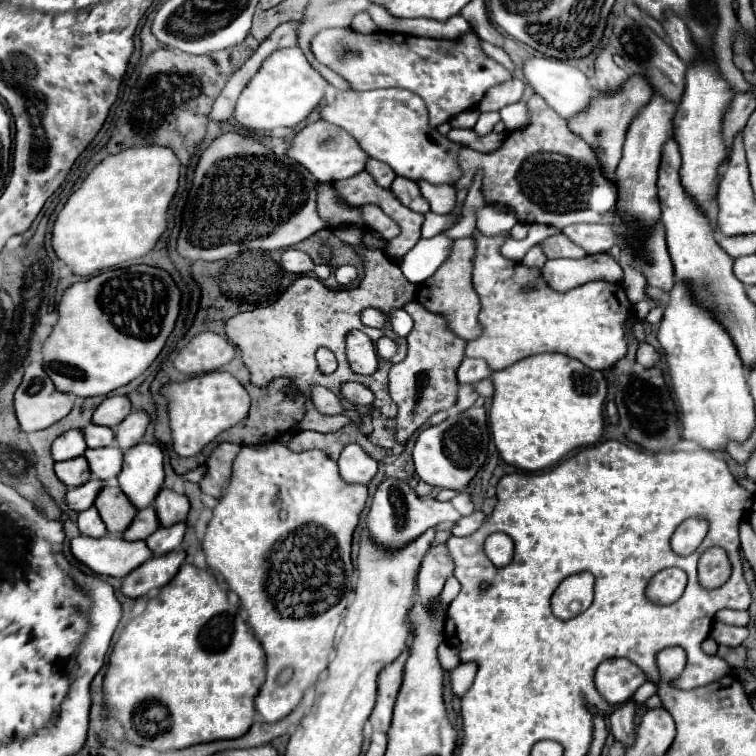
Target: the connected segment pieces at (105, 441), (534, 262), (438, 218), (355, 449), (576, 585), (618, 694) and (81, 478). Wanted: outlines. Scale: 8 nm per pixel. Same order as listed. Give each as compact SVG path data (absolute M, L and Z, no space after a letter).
M88 423L82 429L82 433L84 433L84 439L86 439L88 447L106 447L106 445L114 443L114 431L108 429L108 427Z
M532 247L524 255L524 259L522 259L522 265L528 265L528 267L542 267L544 263L546 263L546 257L544 257L544 253L542 253L540 247Z
M426 213L426 221L422 225L422 237L434 237L436 233L450 227L454 219L450 215L438 215L438 213Z
M350 443L340 453L338 467L340 467L342 479L346 479L348 483L364 483L364 485L368 485L370 479L378 471L378 461L372 459L360 445Z
M576 573L566 577L552 595L552 613L558 619L572 619L584 613L592 605L594 597L594 575Z
M608 659L596 669L596 687L610 705L628 701L644 681L646 675L642 669L628 659Z
M84 457L56 463L56 465L54 465L54 473L56 473L58 479L62 479L62 483L66 483L68 487L78 487L78 485L82 485L82 483L86 483L86 481L90 479L88 463L86 463Z

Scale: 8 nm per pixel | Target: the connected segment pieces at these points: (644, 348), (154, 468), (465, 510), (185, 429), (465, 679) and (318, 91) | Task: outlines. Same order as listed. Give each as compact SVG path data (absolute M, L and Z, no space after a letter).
M642 343L642 345L638 347L636 361L638 361L638 363L642 363L644 367L656 367L656 365L660 363L660 353L658 353L652 345Z
M138 443L124 453L124 467L118 475L120 489L136 509L154 503L164 483L164 455L158 445Z
M458 493L454 499L452 499L452 505L458 509L458 512L464 515L470 515L474 511L474 505L472 505L472 499L468 493Z
M224 371L206 373L200 377L196 375L180 383L168 383L160 389L160 393L168 399L172 447L180 457L196 455L214 437L218 437L222 431L244 419L250 407L250 397L246 389L230 373Z
M460 663L452 673L450 673L450 683L452 683L452 691L462 697L474 681L476 675L476 665L474 663Z
M298 47L278 49L274 55L270 55L258 73L250 79L250 83L244 87L234 119L250 129L250 131L272 131L276 127L294 127L306 119L306 115L322 101L324 87L328 83L310 67L304 53Z

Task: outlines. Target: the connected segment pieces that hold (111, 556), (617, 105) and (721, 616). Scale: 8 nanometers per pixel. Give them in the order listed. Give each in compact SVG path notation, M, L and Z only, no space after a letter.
M84 535L70 541L70 551L76 561L84 563L98 575L126 577L130 571L140 567L152 557L144 541L124 541L122 537L88 539Z
M630 75L628 81L622 83L622 87L616 87L614 91L608 91L608 93L598 93L588 103L586 111L580 111L578 115L568 119L570 131L574 131L574 135L578 135L586 143L590 143L590 147L594 147L596 155L600 155L598 159L602 161L602 173L606 175L606 179L612 179L612 183L616 183L616 167L622 157L624 135L630 125L630 119L634 119L638 109L642 109L652 99L652 95L654 95L654 91L650 91L650 83L646 83L646 79L642 79L638 75Z
M722 609L722 611L718 611L718 615L716 615L715 619L724 621L724 623L728 623L728 625L748 625L750 615L748 615L748 611Z

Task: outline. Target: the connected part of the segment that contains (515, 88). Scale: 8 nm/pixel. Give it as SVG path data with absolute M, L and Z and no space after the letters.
M510 79L490 91L486 91L482 103L478 105L480 111L500 111L506 105L512 105L516 101L520 101L524 91L524 81L520 79Z

